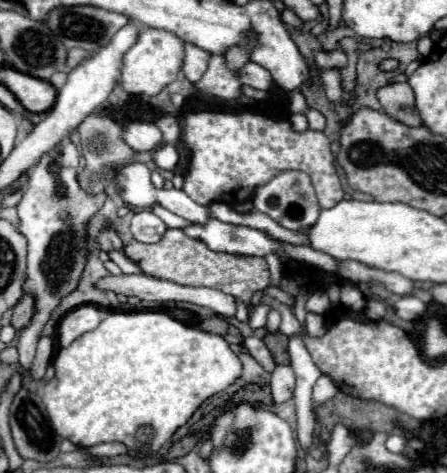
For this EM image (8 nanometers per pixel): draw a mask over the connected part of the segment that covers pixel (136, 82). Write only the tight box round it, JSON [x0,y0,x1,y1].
[119,28,183,96]

